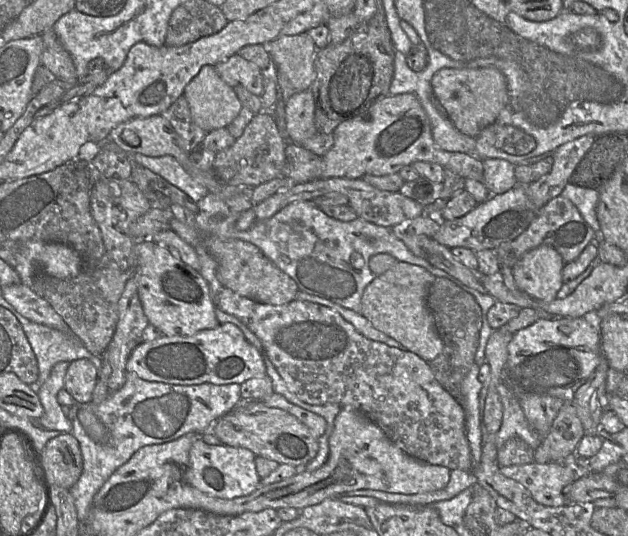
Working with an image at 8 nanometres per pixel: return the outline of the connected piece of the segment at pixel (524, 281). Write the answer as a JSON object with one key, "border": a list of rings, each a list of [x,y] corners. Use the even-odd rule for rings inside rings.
{"border":[[[539,246],[528,251],[511,268],[516,287],[530,297],[550,302],[563,285],[564,261],[552,247]]]}

